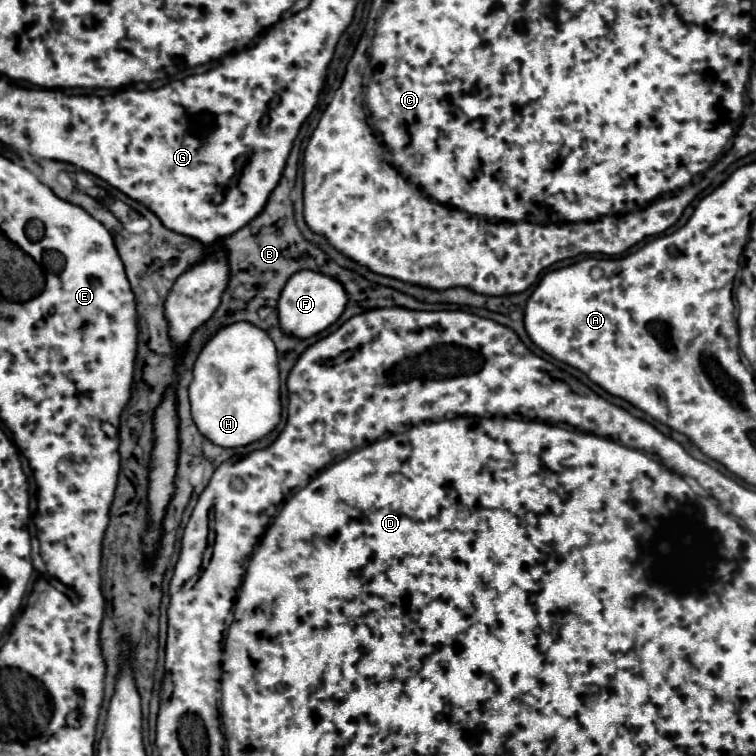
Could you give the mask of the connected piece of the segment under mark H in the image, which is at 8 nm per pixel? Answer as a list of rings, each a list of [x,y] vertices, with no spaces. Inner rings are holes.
[[[249,322],[221,328],[195,360],[189,400],[199,432],[217,446],[247,446],[269,434],[281,420],[281,402],[277,350],[265,330]]]

